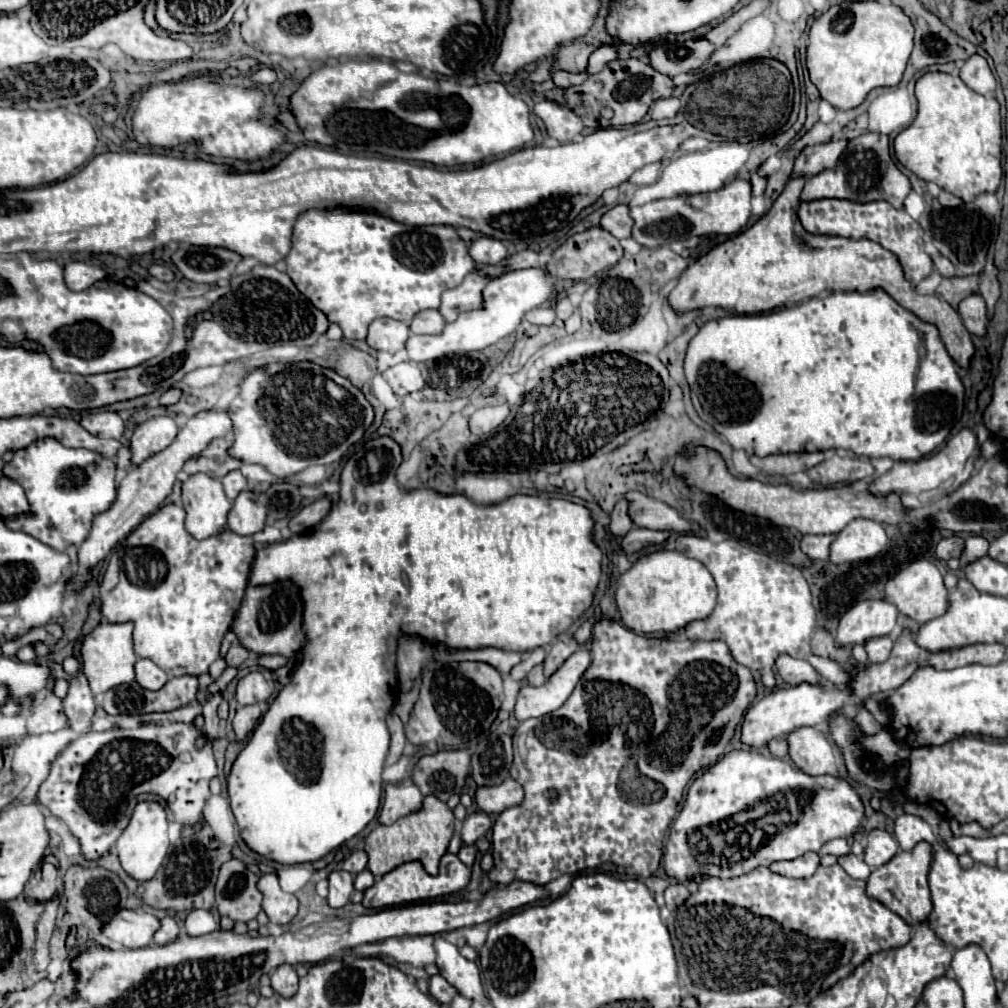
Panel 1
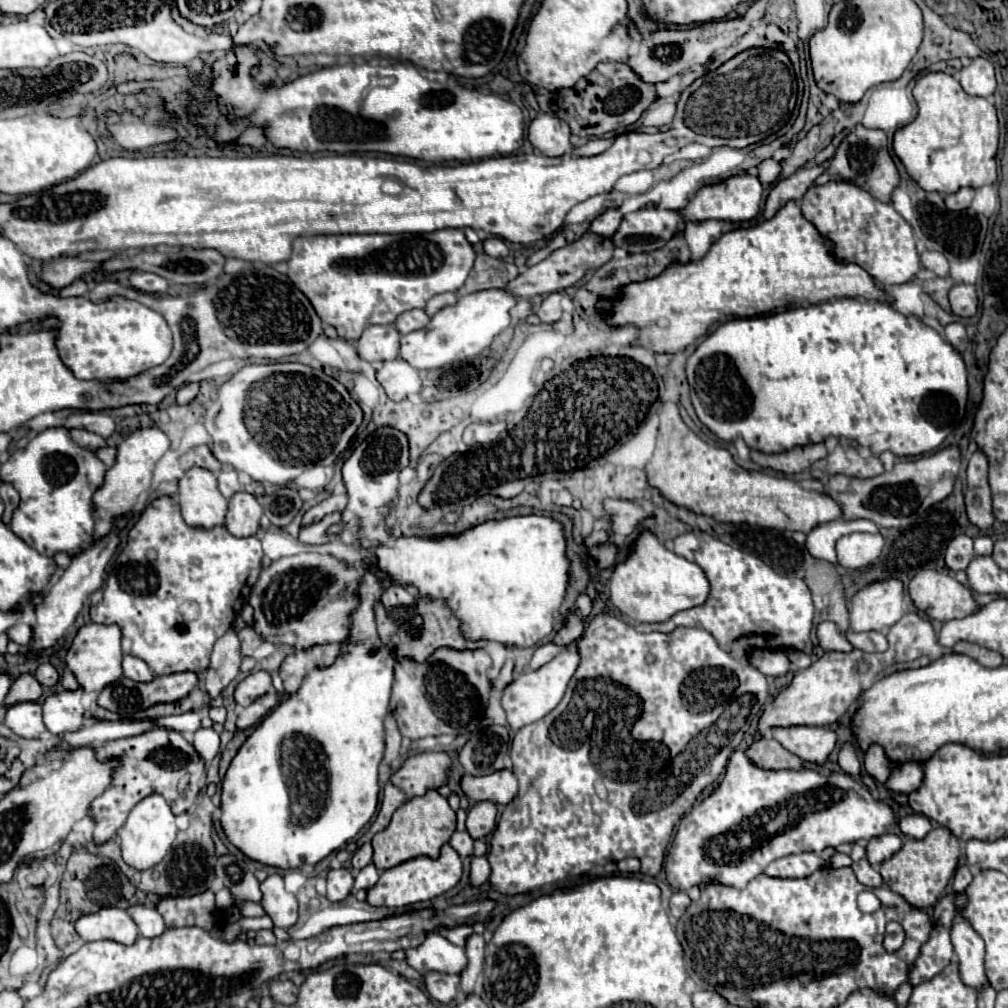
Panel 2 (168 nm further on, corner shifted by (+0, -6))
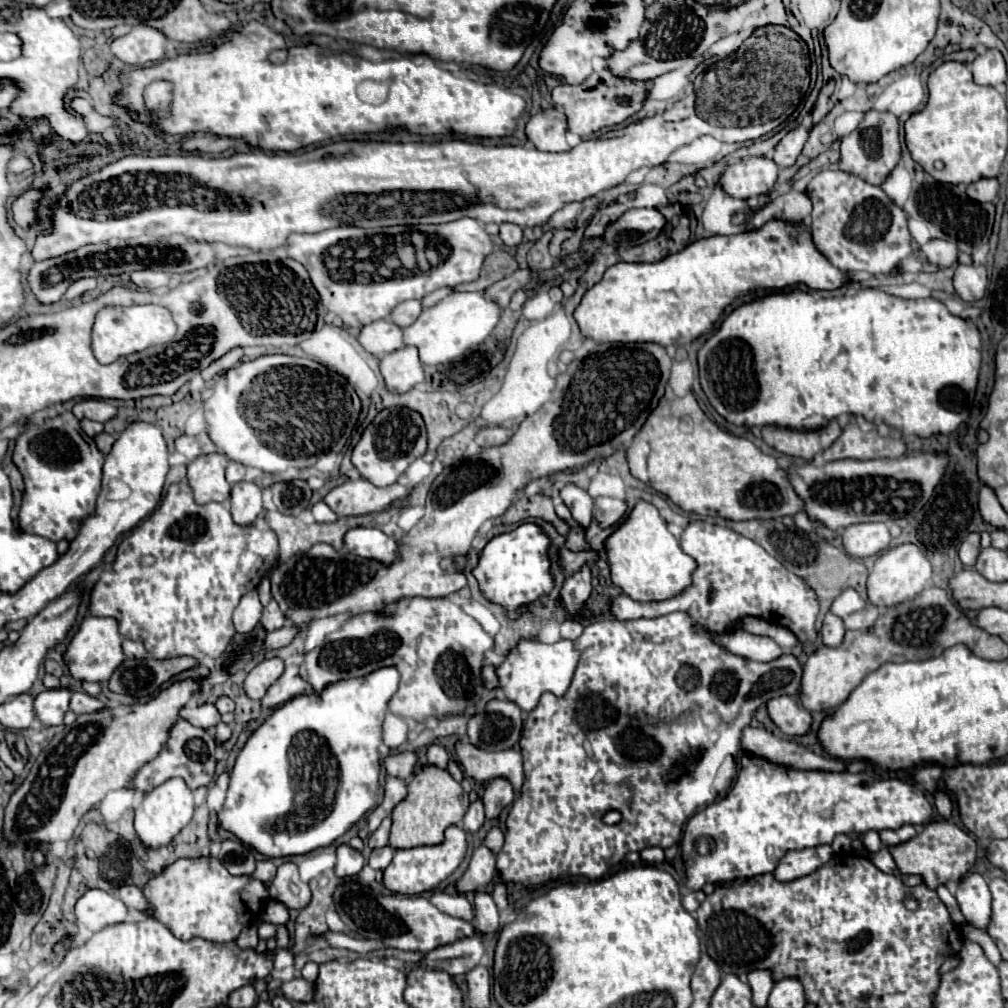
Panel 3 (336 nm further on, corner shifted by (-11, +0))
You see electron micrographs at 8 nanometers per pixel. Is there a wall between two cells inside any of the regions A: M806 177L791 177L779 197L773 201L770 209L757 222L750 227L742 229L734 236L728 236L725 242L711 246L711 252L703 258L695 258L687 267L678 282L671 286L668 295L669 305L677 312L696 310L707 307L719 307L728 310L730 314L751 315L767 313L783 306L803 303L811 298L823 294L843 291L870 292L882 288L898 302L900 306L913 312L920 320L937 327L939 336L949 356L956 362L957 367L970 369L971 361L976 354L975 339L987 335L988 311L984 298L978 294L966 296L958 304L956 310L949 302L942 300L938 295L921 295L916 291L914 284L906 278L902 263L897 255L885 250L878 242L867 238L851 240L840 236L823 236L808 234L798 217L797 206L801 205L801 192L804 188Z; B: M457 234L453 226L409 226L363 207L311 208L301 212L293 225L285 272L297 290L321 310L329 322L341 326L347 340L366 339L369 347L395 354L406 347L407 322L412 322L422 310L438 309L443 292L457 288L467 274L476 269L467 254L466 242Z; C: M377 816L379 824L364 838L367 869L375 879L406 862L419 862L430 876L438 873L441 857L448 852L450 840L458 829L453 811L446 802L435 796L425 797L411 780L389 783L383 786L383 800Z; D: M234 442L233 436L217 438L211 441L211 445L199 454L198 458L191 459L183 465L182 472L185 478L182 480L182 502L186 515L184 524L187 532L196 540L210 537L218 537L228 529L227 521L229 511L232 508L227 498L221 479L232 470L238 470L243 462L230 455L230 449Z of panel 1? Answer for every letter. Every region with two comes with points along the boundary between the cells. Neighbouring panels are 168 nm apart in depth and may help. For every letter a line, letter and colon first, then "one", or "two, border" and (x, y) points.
A: two, border (958, 309), (957, 313), (962, 319), (962, 324), (975, 338)
B: two, border (406, 322), (386, 316), (377, 317), (368, 326), (366, 338)
C: two, border (425, 797), (422, 800), (421, 807), (416, 811), (402, 815), (390, 824), (379, 823)
D: two, border (185, 476), (203, 472), (215, 477), (219, 481)

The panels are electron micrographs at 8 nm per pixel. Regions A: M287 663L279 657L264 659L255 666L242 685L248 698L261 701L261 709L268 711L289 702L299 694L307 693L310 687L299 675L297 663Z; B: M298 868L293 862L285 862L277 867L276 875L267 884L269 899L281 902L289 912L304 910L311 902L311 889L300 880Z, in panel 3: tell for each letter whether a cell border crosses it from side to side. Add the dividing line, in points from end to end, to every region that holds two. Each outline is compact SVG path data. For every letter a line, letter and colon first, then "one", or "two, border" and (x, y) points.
A: two, border (286, 662), (283, 672), (269, 686), (261, 700)
B: one

